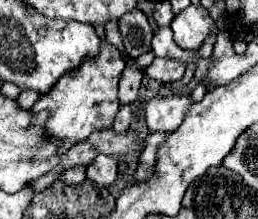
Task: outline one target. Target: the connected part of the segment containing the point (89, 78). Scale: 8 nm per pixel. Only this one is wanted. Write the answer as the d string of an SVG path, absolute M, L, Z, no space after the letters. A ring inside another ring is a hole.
M100 38L100 52L96 56L88 56L82 60L84 64L78 70L66 72L54 88L40 96L40 100L32 106L32 112L48 110L50 118L46 122L46 134L60 142L60 152L64 152L70 144L78 140L86 140L96 128L110 128L114 116L118 112L118 80L122 70L126 68L126 60L120 50L110 44L106 38Z

